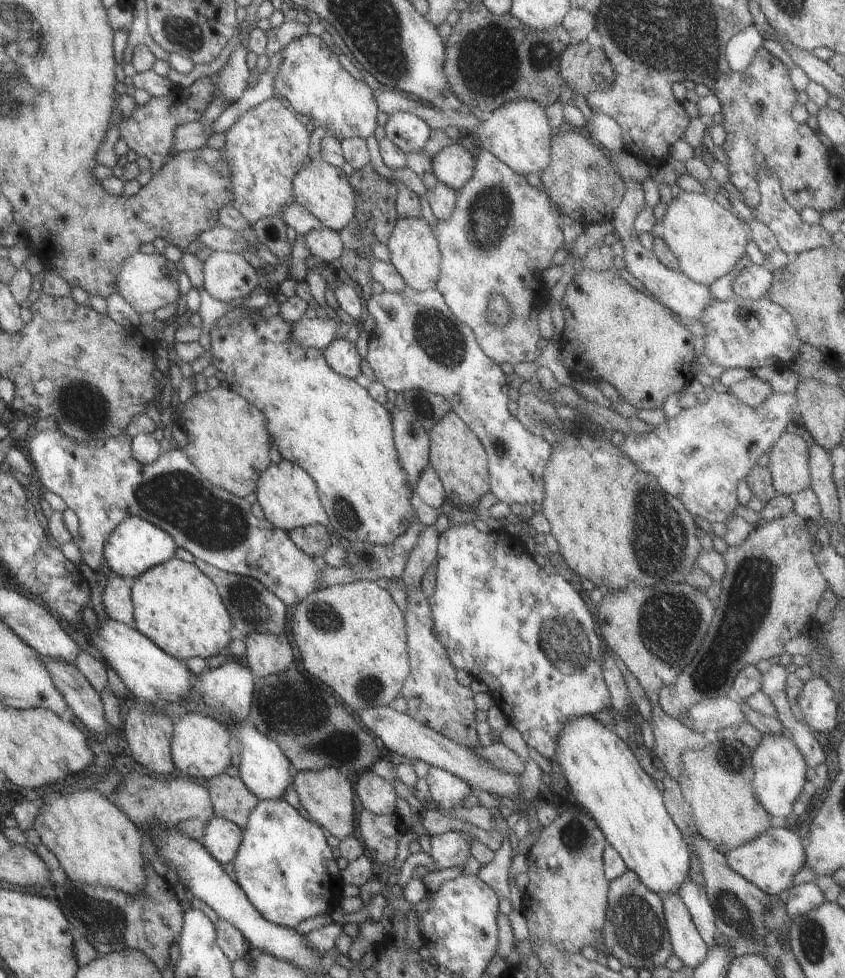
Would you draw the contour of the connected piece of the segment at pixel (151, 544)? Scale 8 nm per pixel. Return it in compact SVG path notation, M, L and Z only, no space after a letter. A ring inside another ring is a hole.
M128 516L108 536L103 548L103 557L112 572L115 572L118 576L135 579L144 571L174 557L176 549L176 543L168 532L139 516Z

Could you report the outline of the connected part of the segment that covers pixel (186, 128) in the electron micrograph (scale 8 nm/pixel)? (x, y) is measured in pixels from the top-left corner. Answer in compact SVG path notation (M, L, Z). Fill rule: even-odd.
M202 120L194 122L184 122L178 124L174 128L174 144L172 144L171 156L178 154L178 152L186 152L186 150L196 150L202 148L208 141L211 135L214 134L214 122L206 124Z

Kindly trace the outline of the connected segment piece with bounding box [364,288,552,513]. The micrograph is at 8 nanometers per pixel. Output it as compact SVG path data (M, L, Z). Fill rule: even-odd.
M408 288L402 292L385 289L380 294L371 293L366 300L366 310L376 322L364 356L364 360L374 372L375 380L384 384L387 390L396 393L420 389L444 396L451 404L452 411L482 442L488 454L488 484L496 500L509 505L518 502L522 505L528 504L535 513L541 513L544 506L544 466L552 456L552 445L542 436L536 436L526 430L516 417L508 412L507 404L510 398L506 374L494 360L484 354L480 344L476 342L476 334L452 314L440 292L436 289L415 291Z

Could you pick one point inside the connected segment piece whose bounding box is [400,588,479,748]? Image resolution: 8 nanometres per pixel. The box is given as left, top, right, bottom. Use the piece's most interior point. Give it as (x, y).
(434, 697)

